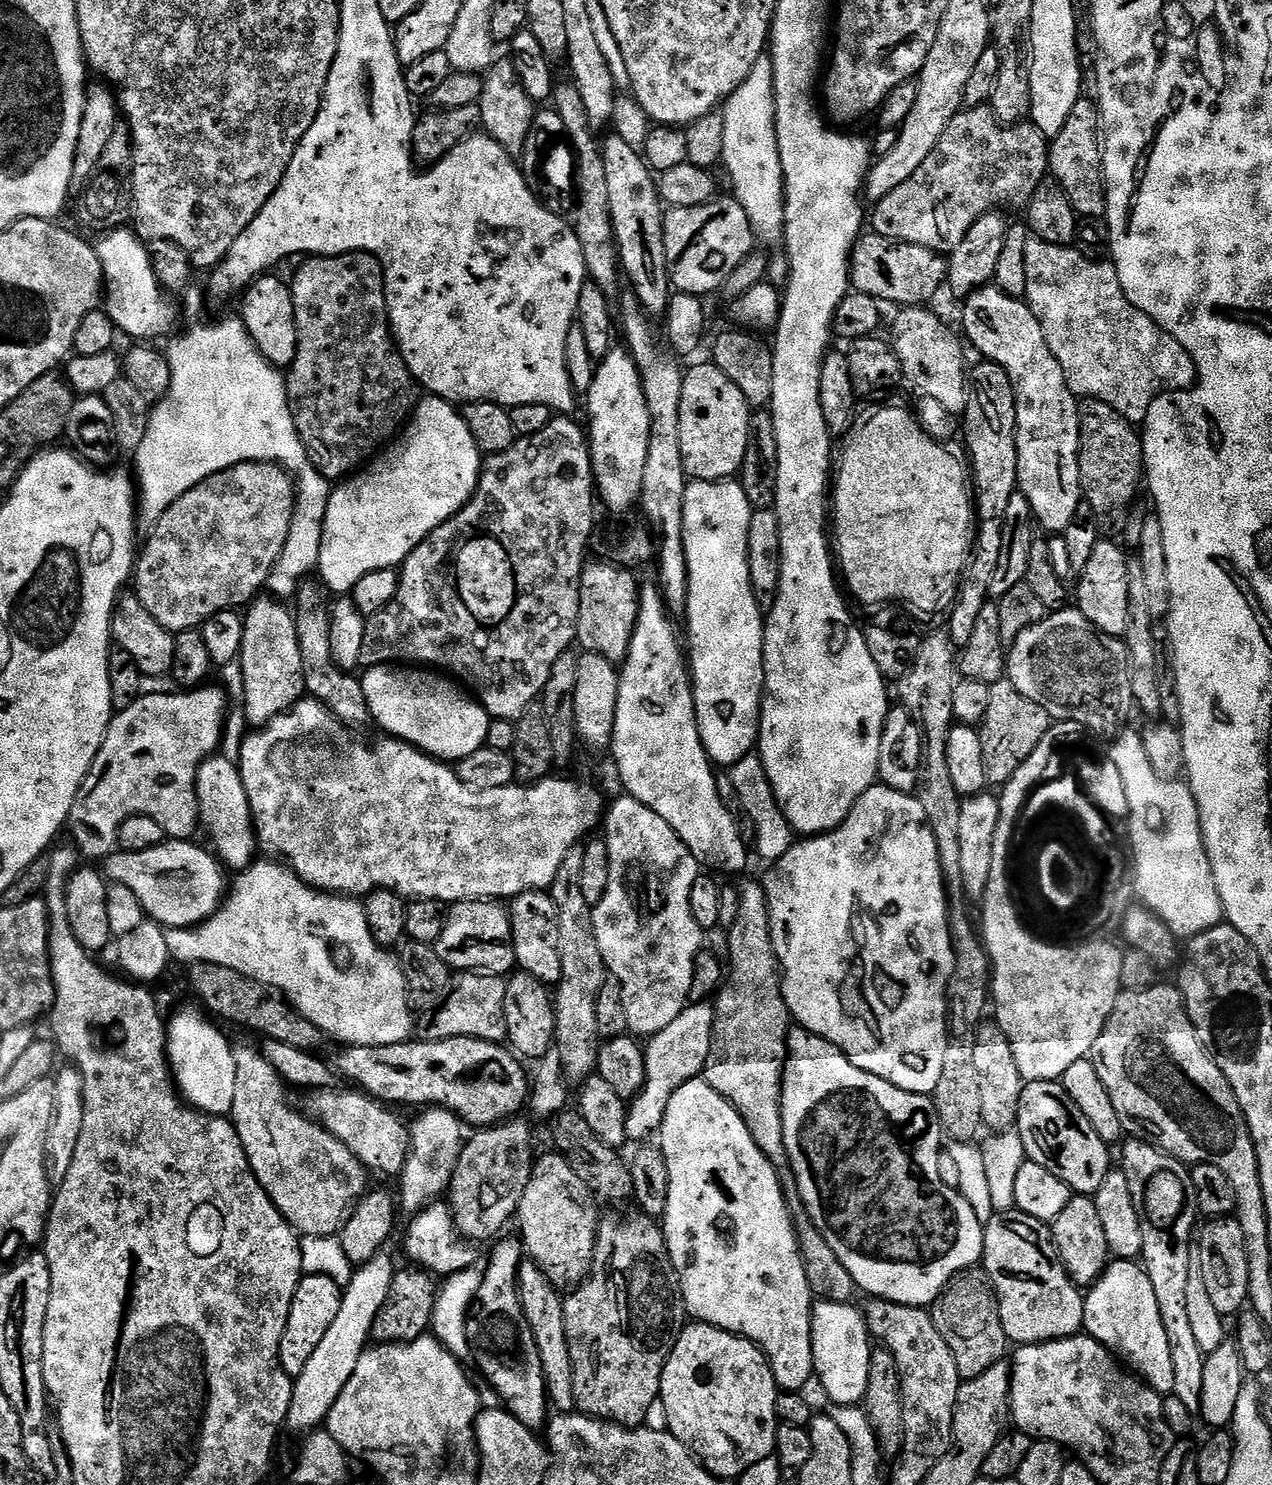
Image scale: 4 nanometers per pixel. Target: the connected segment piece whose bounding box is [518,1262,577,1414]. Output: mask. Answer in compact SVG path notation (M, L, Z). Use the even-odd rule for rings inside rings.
M531 1262L520 1265L518 1287L526 1322L530 1322L534 1342L538 1342L538 1354L542 1358L542 1370L544 1380L548 1383L551 1407L560 1414L575 1413L577 1407L574 1394L574 1366L570 1360L570 1346L566 1338L566 1318L561 1293L550 1282L550 1278L542 1274L540 1267Z

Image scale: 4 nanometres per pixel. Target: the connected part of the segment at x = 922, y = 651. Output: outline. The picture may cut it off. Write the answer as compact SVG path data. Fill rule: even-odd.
M940 630L933 636L919 641L916 657L912 660L910 670L898 681L898 688L900 688L899 703L911 714L924 739L924 753L914 795L926 814L928 829L934 834L940 869L944 875L944 886L951 901L948 910L949 932L952 935L952 948L956 955L953 976L948 984L946 1058L943 1059L942 1078L938 1078L934 1099L938 1118L947 1139L972 1142L976 1140L976 1135L977 1137L981 1135L984 1128L982 1097L978 1086L978 1073L974 1066L974 1038L985 1019L984 1007L987 1004L989 1007L990 1004L990 961L981 933L977 925L976 928L972 925L972 920L964 909L964 883L962 869L958 862L958 814L962 797L954 790L954 782L950 779L950 766L946 762L946 738L954 726L952 703L957 679L957 649L947 631Z

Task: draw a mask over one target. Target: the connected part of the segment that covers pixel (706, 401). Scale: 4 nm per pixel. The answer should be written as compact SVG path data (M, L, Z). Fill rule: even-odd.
M711 362L684 372L682 382L682 466L692 480L728 482L739 473L746 458L752 412L742 390Z

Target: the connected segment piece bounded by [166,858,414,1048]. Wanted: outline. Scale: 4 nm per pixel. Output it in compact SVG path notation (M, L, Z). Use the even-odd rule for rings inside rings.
M260 858L253 862L248 868L239 873L236 881L231 881L230 891L226 899L221 904L209 920L203 920L194 928L170 928L166 931L166 946L170 946L170 954L173 961L181 960L184 966L193 964L213 964L214 966L230 966L238 970L238 974L246 974L246 978L257 980L265 988L273 993L279 994L287 1000L301 1016L305 1016L318 1030L324 1032L325 1037L341 1040L339 1043L344 1046L390 1046L391 1044L403 1044L409 1039L408 1036L414 1032L414 1013L408 1002L408 987L404 971L399 959L389 949L381 948L380 944L370 934L370 922L366 922L366 910L359 899L351 896L341 896L330 892L321 892L318 888L311 888L309 884L304 884L296 877L295 872L283 863L271 858Z

